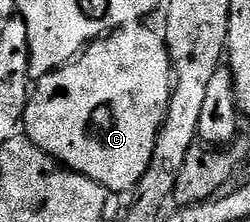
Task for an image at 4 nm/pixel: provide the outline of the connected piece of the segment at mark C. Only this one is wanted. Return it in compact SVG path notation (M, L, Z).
M136 23L126 25L124 29L117 29L115 32L107 34L106 37L101 37L99 40L92 42L70 64L55 69L52 73L39 79L34 86L33 92L27 98L27 106L23 112L21 122L22 132L38 149L55 158L60 165L72 169L75 173L85 175L97 183L101 183L103 189L115 195L123 195L126 189L127 192L134 190L135 186L139 184L141 175L145 175L145 171L149 167L149 159L153 155L153 147L157 143L159 132L163 129L163 122L167 119L167 111L171 107L173 96L173 66L171 56L167 50L167 42L160 34L158 37L153 30L146 29L145 26L146 24Z

